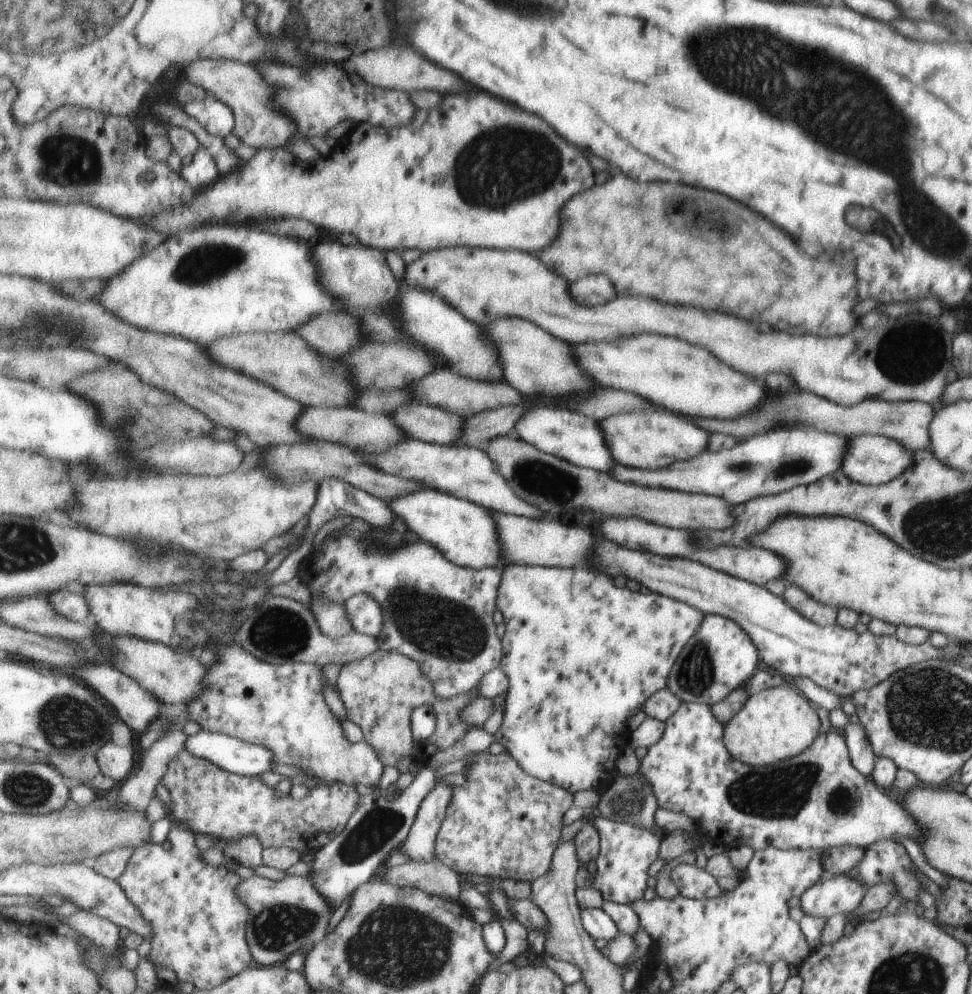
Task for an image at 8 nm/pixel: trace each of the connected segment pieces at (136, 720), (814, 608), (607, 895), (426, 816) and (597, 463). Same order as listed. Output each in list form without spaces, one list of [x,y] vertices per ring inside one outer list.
[[[96,662],[96,664],[82,666],[78,670],[78,674],[74,674],[82,678],[90,686],[94,686],[102,696],[106,696],[116,706],[116,710],[120,712],[120,718],[129,725],[129,728],[133,732],[137,732],[139,736],[160,724],[160,708],[164,702],[160,702],[154,692],[150,692],[148,688],[144,688],[138,680],[134,680],[128,674],[124,674],[122,670],[118,670],[118,668],[110,666],[110,664]]]
[[[788,586],[784,592],[784,600],[788,600],[793,609],[796,609],[808,620],[815,622],[817,625],[834,625],[838,612],[836,608],[830,606],[822,606],[816,600],[812,600],[804,590],[796,588],[796,586]]]
[[[590,815],[582,820],[590,820],[600,836],[599,856],[596,856],[596,877],[592,887],[598,890],[604,901],[630,906],[634,900],[643,898],[642,894],[644,894],[646,882],[648,882],[648,866],[654,860],[658,860],[660,835],[650,832],[650,830],[644,830],[639,825],[628,822],[618,823],[602,816],[594,818]]]
[[[440,782],[436,789],[424,800],[418,818],[402,851],[412,861],[432,862],[437,859],[437,841],[448,818],[451,800],[454,800],[456,785]]]
[[[536,408],[534,412],[528,412],[518,422],[518,434],[522,440],[538,446],[540,450],[556,456],[564,456],[564,460],[572,460],[576,466],[584,468],[596,468],[598,472],[608,472],[612,468],[612,456],[608,448],[602,442],[602,434],[598,430],[598,424],[590,418],[584,418],[580,414],[562,410],[560,408]]]

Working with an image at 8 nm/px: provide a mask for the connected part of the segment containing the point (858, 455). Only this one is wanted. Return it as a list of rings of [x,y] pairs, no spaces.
[[[854,436],[854,438],[850,438],[848,454],[844,454],[842,462],[844,464],[840,466],[840,470],[846,476],[852,476],[852,480],[866,485],[889,483],[896,476],[902,476],[902,472],[908,472],[910,468],[916,466],[914,451],[904,448],[902,444],[898,444],[896,440],[886,438],[886,436]]]

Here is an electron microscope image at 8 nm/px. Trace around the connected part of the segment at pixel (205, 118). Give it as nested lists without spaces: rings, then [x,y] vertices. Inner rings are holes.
[[[210,95],[207,100],[195,100],[185,104],[185,111],[197,118],[208,132],[219,137],[233,134],[236,126],[235,112],[230,105],[218,97]]]

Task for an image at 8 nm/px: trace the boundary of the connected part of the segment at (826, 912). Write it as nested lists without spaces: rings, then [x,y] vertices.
[[[828,875],[818,879],[802,894],[800,907],[805,915],[828,919],[837,914],[852,914],[863,903],[866,888],[842,875]]]

